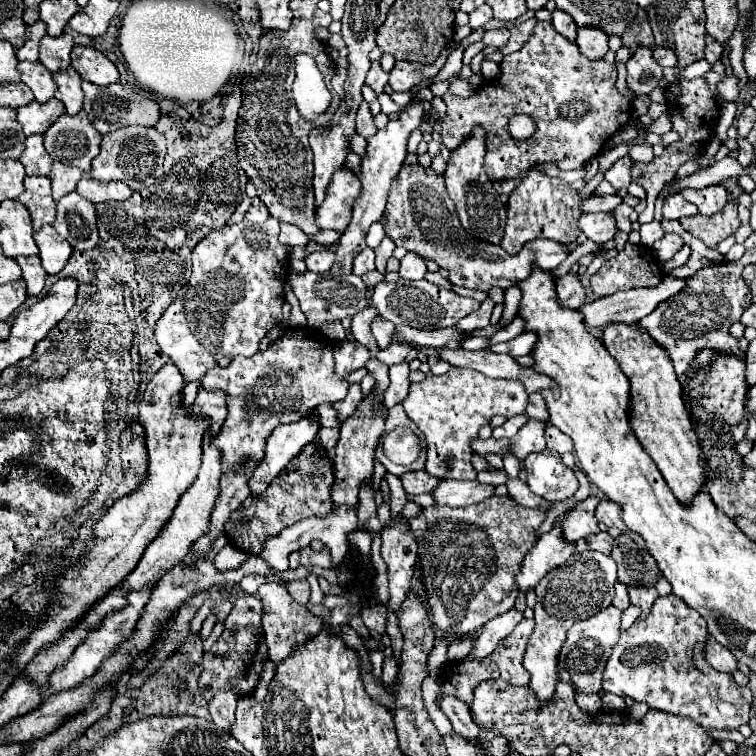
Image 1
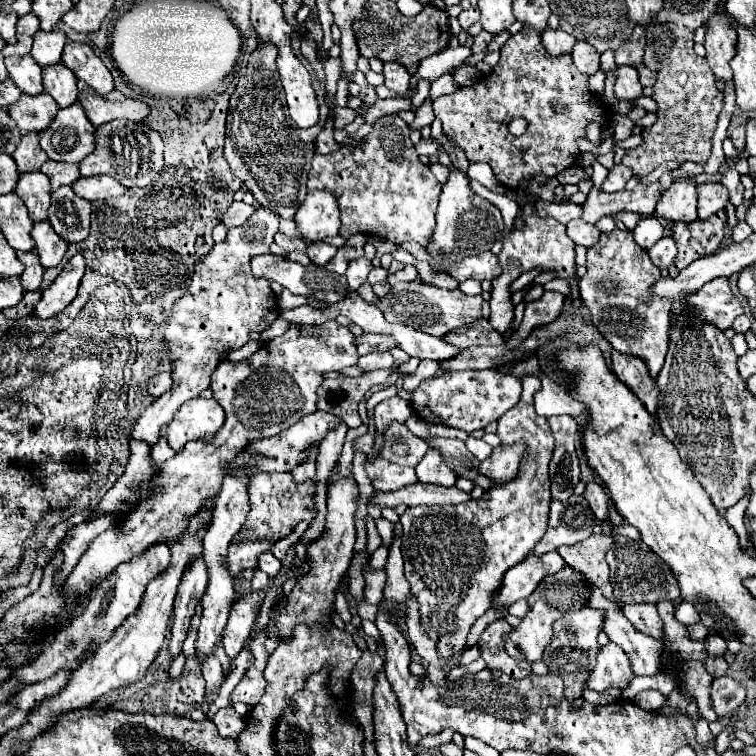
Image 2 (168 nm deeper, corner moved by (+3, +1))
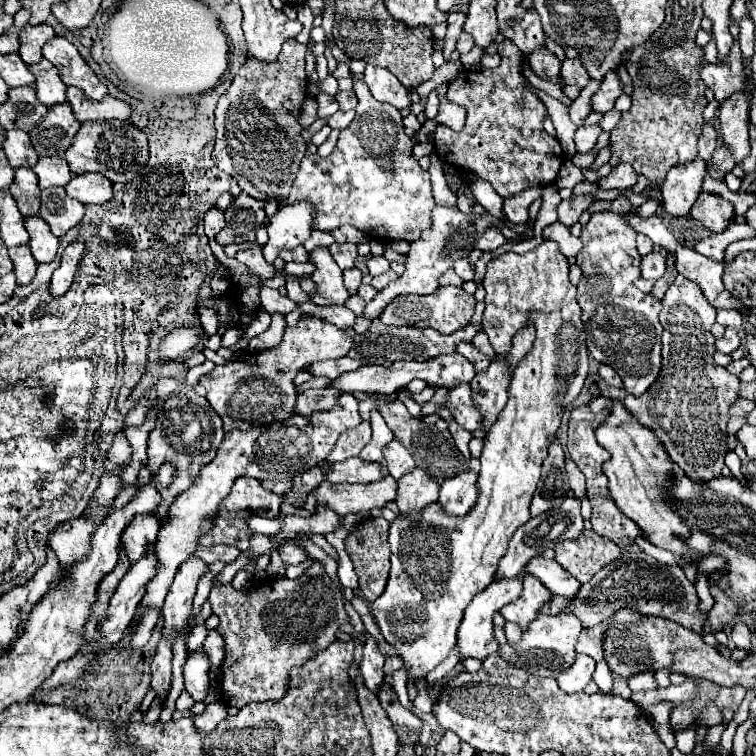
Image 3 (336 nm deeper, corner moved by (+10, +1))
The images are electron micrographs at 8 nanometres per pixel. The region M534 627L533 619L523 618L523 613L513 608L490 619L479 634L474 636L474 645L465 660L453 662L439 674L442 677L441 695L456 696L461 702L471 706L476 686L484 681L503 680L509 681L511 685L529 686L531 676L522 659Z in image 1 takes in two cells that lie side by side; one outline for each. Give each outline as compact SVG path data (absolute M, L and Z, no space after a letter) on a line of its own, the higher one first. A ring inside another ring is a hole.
M510 609L506 613L496 615L482 627L482 630L474 636L472 649L465 660L480 660L490 654L503 637L516 628L518 622L523 619L523 613Z
M523 618L516 628L503 637L498 642L497 647L480 660L461 660L461 662L453 662L448 667L443 668L440 677L442 677L442 688L440 689L441 695L456 696L461 702L471 706L472 698L479 683L489 680L503 680L509 681L511 685L529 686L531 676L522 663L525 649L528 646L528 640L532 635L535 627L533 619Z

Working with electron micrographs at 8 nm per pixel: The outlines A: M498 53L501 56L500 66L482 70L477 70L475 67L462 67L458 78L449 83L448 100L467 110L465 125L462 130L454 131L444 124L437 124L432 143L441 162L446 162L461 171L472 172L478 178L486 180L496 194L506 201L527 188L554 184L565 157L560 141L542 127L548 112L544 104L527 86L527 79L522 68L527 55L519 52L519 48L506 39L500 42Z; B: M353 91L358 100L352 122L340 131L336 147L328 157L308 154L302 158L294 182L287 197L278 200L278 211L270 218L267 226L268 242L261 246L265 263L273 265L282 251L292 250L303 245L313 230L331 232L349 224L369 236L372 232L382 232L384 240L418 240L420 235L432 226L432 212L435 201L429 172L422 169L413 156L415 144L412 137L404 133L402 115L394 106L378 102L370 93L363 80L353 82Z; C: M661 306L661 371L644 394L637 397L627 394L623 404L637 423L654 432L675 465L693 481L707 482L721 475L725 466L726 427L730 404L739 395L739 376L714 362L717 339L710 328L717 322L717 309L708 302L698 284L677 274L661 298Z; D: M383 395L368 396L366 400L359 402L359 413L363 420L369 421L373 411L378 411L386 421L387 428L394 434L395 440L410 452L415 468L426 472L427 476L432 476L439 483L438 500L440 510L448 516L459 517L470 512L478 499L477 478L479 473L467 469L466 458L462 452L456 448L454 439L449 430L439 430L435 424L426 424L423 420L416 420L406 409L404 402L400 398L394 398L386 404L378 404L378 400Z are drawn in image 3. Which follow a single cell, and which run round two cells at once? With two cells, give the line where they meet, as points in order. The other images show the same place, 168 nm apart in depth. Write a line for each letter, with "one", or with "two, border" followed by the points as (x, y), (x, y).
A: one
B: two, border (278, 209), (296, 202), (307, 202), (314, 212), (310, 224), (311, 229)
C: one
D: two, border (467, 469), (450, 477), (445, 477), (439, 483)

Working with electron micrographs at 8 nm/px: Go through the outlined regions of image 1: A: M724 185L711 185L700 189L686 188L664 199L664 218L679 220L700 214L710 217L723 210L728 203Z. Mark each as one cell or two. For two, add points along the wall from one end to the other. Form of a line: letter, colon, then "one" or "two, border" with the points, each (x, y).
A: two, border (679, 193), (689, 200), (699, 213)

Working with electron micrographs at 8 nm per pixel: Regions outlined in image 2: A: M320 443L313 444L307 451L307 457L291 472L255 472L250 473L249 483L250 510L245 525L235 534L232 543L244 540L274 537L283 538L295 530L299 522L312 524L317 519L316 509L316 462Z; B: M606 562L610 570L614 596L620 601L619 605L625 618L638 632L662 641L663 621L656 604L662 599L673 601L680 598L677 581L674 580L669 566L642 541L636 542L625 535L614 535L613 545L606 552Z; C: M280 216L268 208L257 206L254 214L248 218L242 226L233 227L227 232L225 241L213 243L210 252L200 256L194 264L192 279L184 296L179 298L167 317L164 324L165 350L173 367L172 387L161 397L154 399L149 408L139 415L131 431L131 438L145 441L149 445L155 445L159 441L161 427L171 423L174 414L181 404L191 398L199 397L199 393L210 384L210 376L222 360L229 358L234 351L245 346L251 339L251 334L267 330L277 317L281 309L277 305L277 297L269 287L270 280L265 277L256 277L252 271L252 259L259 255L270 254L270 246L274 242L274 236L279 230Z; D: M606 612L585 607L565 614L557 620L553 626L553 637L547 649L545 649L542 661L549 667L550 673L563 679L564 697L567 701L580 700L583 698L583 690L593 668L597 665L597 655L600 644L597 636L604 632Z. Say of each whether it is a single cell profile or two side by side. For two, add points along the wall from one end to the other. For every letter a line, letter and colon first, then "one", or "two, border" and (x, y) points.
A: two, border (291, 472), (291, 475), (299, 481), (308, 478), (314, 479)
B: two, border (655, 605), (651, 602), (629, 602), (621, 606)
C: one
D: one

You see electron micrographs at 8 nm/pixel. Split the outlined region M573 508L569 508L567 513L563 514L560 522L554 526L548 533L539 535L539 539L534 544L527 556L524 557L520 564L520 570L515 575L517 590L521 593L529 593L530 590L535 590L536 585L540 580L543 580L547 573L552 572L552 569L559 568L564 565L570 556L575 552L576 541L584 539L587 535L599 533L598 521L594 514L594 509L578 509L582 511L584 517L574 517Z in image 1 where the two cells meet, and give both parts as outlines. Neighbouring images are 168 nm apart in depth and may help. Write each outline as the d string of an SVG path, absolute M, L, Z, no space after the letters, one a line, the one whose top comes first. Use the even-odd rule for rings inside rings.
M569 508L557 523L561 530L561 536L567 543L576 544L576 541L584 539L587 535L599 533L598 521L594 509L578 509L584 517L574 517L573 508Z
M557 524L548 533L539 535L539 539L524 557L520 570L515 575L517 590L524 594L535 590L536 585L547 573L564 565L574 552L575 544L567 543L563 539Z

